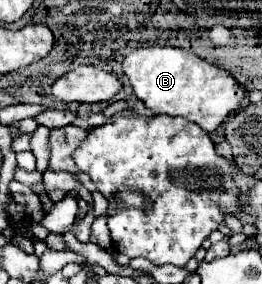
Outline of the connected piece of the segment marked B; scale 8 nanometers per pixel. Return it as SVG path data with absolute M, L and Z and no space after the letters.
M137 48L125 56L123 72L129 78L135 96L143 100L153 114L185 116L189 122L199 124L205 132L215 132L243 100L243 88L227 70L221 70L179 48Z

